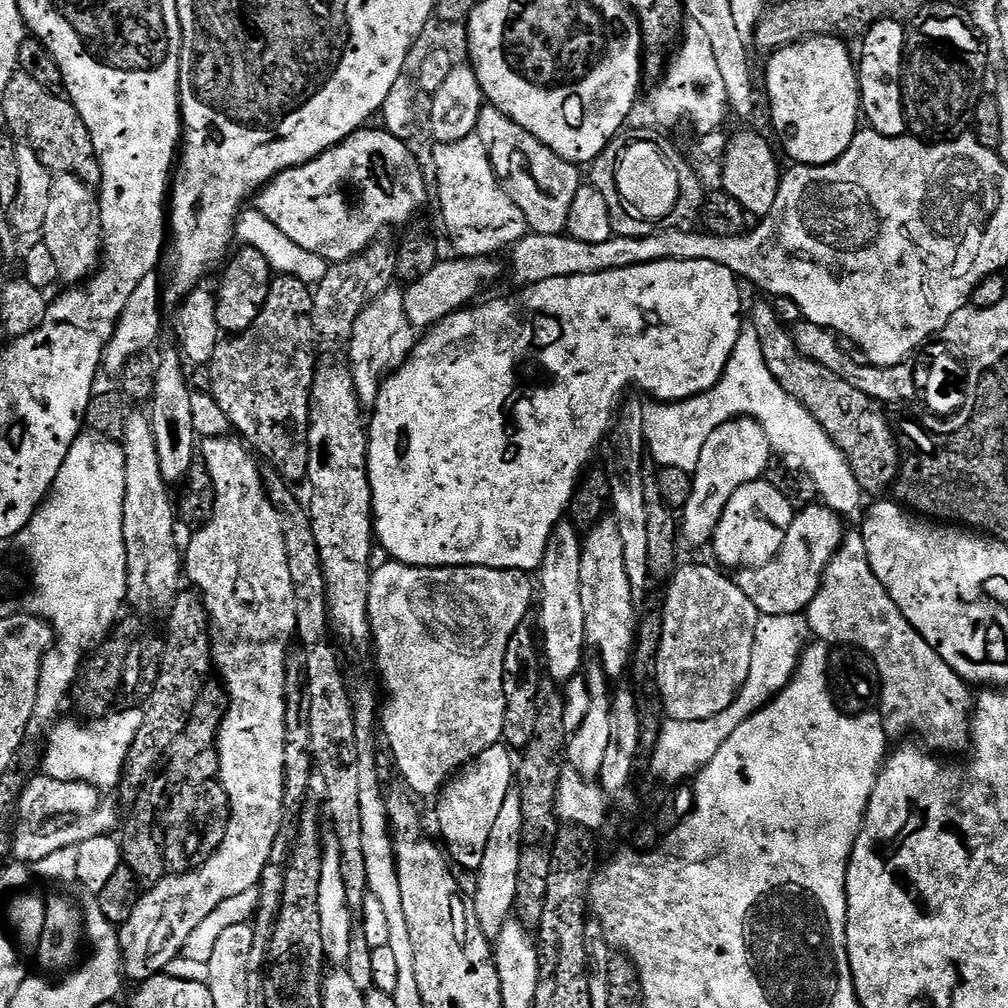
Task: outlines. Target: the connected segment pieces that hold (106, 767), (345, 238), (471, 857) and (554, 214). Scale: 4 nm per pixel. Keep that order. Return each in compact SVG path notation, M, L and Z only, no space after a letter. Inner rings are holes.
M139 711L116 715L109 715L107 719L96 718L91 722L64 720L54 725L48 736L48 745L44 748L43 771L56 780L80 780L83 784L91 784L93 788L115 789L124 772L123 764L128 761L131 739L139 730L142 719Z
M365 126L355 132L351 132L344 140L338 141L331 148L328 148L324 152L319 152L319 154L312 156L308 160L301 160L299 164L289 164L277 169L263 183L263 186L255 187L252 190L254 192L248 198L247 211L251 215L257 216L266 226L270 226L270 230L282 234L282 238L286 238L286 242L290 242L290 246L294 246L294 250L302 250L302 254L314 258L319 264L325 264L330 270L349 268L369 259L375 253L373 251L382 244L389 244L392 250L397 249L409 239L410 233L408 231L411 229L418 230L422 228L424 230L432 230L438 227L439 224L441 227L442 200L439 195L434 194L434 184L430 179L429 169L426 167L426 164L426 169L424 169L423 163L425 164L425 161L422 159L421 153L404 136L396 136L391 130L385 130L379 126Z
M503 742L490 746L490 750L482 750L478 758L464 765L438 793L435 803L436 820L440 823L439 839L457 869L479 870L482 866L486 842L490 842L490 829L498 818L502 802L506 802L506 794L514 791L514 756L512 760L511 755L513 753Z
M487 98L478 106L474 131L494 166L497 178L526 210L533 229L545 234L559 233L571 199L582 184L576 173L579 172L577 165L563 160L550 145L538 138L538 134L526 130L526 126L510 118L510 114L502 110L502 106Z

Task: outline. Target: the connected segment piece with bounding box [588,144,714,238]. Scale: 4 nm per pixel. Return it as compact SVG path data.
M617 144L610 146L610 148L602 154L601 158L596 159L595 162L590 165L588 170L588 172L590 172L589 185L593 188L593 191L599 193L600 197L603 198L603 202L608 208L612 233L615 237L648 237L666 230L686 231L687 235L695 235L698 237L709 237L714 233L714 229L708 219L708 207L712 204L714 188L711 183L708 185L707 182L696 173L695 168L692 166L683 167L682 197L670 212L671 216L645 221L640 219L633 211L630 211L624 205L617 186L619 162L622 160L624 151L625 149Z

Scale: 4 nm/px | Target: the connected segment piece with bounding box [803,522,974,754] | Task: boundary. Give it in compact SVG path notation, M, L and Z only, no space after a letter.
M852 522L847 526L841 540L835 543L834 549L828 554L827 558L818 570L818 577L815 581L813 591L809 599L804 604L803 611L808 617L808 627L814 633L817 641L823 642L829 646L851 646L860 648L864 651L873 662L878 666L878 674L880 675L880 702L878 711L882 722L884 723L884 732L888 735L889 741L900 742L903 736L917 736L919 743L925 749L931 750L936 754L944 754L940 752L960 752L969 747L972 739L972 718L974 715L974 692L971 687L957 674L950 666L946 666L946 662L942 662L942 658L938 654L938 650L934 650L934 646L930 646L930 642L926 642L926 638L922 638L922 634L918 634L918 630L914 630L914 626L910 626L910 622L902 614L902 610L898 610L898 606L894 602L894 598L890 598L890 594L878 582L878 578L870 570L870 566L864 557L864 533L859 527L856 528Z

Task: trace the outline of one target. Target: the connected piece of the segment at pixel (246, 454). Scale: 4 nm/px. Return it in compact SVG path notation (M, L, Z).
M229 434L224 437L204 438L202 440L202 458L208 464L208 469L212 475L212 485L216 491L216 506L218 515L209 525L207 532L199 537L200 540L196 544L196 549L192 552L192 572L195 583L199 584L203 589L203 596L207 601L208 611L208 627L212 638L212 662L214 665L215 675L222 681L224 691L228 693L228 710L224 714L224 721L220 727L220 733L216 736L214 749L220 756L220 773L218 775L219 782L226 790L226 794L230 798L230 822L226 830L226 838L222 838L215 845L214 851L207 857L207 860L200 868L185 870L179 874L165 875L164 879L156 883L153 888L147 889L141 895L138 906L134 906L134 914L130 914L130 922L119 925L118 935L120 938L120 958L122 961L122 972L125 977L128 976L135 982L143 982L151 978L151 976L161 975L164 967L172 959L179 957L181 953L188 948L188 939L190 934L194 934L194 930L198 930L198 926L205 918L210 918L210 914L214 914L214 910L218 910L218 906L222 906L222 902L226 902L226 898L234 898L234 894L242 894L246 890L256 888L262 878L262 870L266 870L268 859L270 858L270 850L274 846L274 842L280 837L280 828L286 822L286 813L284 810L284 787L286 786L286 726L288 725L288 710L290 701L288 701L288 647L293 647L296 640L296 611L294 610L294 594L290 590L290 578L286 574L286 554L284 553L283 536L281 519L278 510L271 505L270 498L264 489L263 472L266 467L264 456L252 445L245 443L239 437Z

